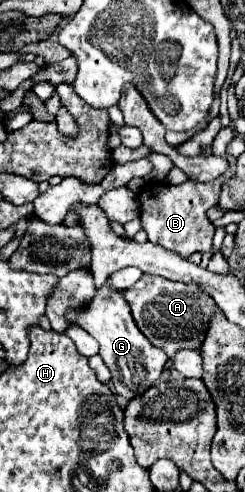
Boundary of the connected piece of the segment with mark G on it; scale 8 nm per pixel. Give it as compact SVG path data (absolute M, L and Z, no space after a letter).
M108 279L100 289L96 289L96 295L90 303L86 303L80 309L66 311L66 319L70 323L76 323L82 329L86 329L100 343L100 357L104 359L106 367L112 373L112 387L114 387L116 395L130 401L136 395L142 395L160 377L160 373L168 361L168 355L164 351L160 351L158 347L154 347L144 337L144 333L140 333L140 329L136 327L136 323L132 319L128 301L124 299L124 291L112 289Z

